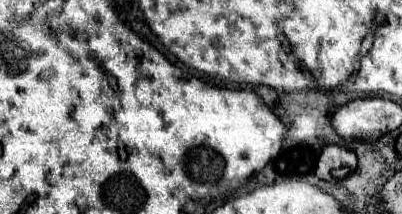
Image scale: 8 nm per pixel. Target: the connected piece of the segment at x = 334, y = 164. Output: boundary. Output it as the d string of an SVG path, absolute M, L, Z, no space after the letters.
M326 146L318 158L318 164L316 164L316 176L324 182L332 182L334 180L334 170L340 170L342 166L346 166L350 172L354 170L354 162L356 162L356 156L354 152L342 148L342 146Z

